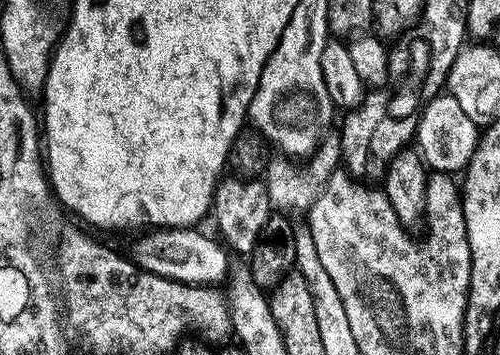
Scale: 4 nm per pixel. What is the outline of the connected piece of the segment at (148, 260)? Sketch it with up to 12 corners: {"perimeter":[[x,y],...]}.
{"perimeter":[[156,228],[130,258],[191,285],[217,285],[230,254],[192,228]]}

